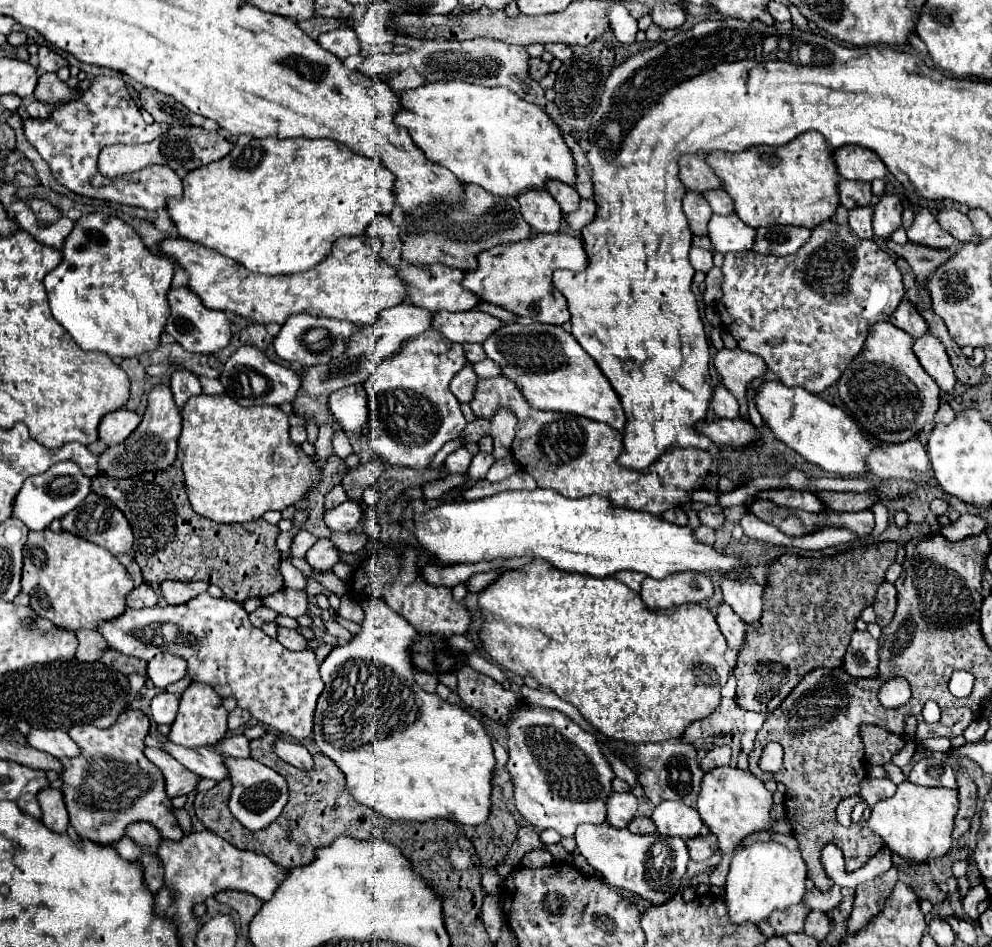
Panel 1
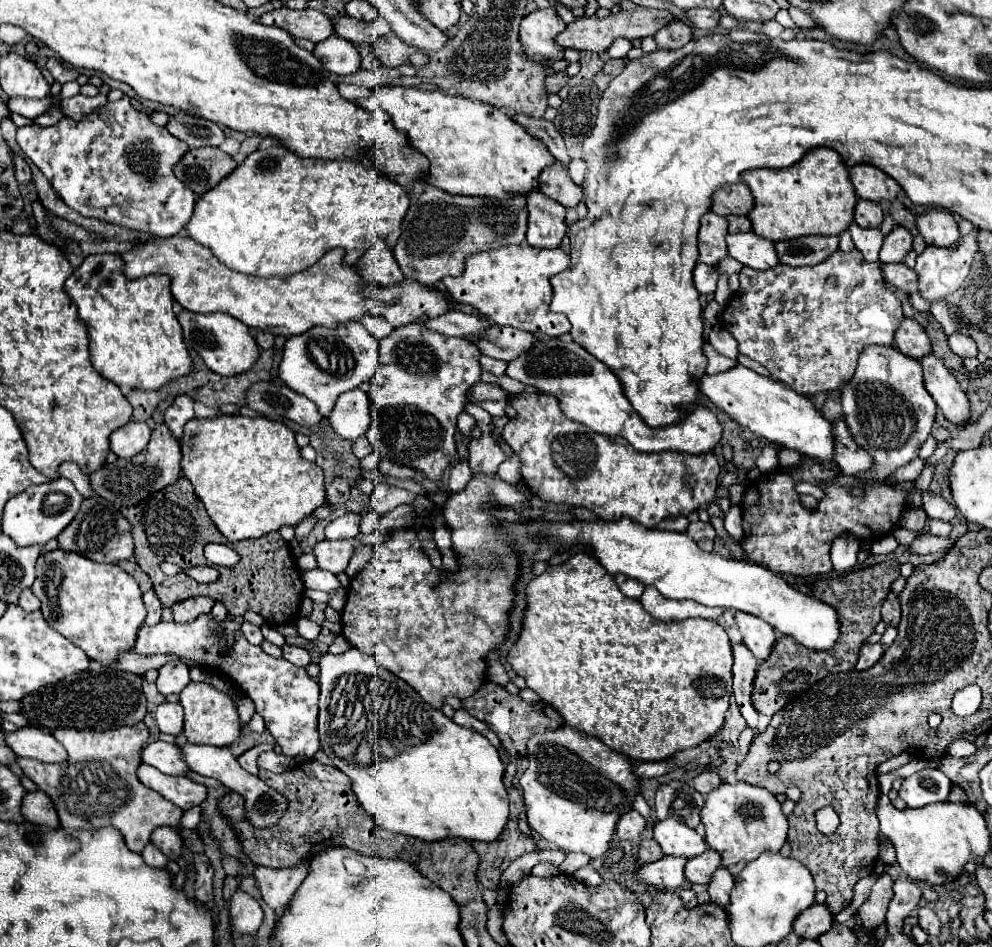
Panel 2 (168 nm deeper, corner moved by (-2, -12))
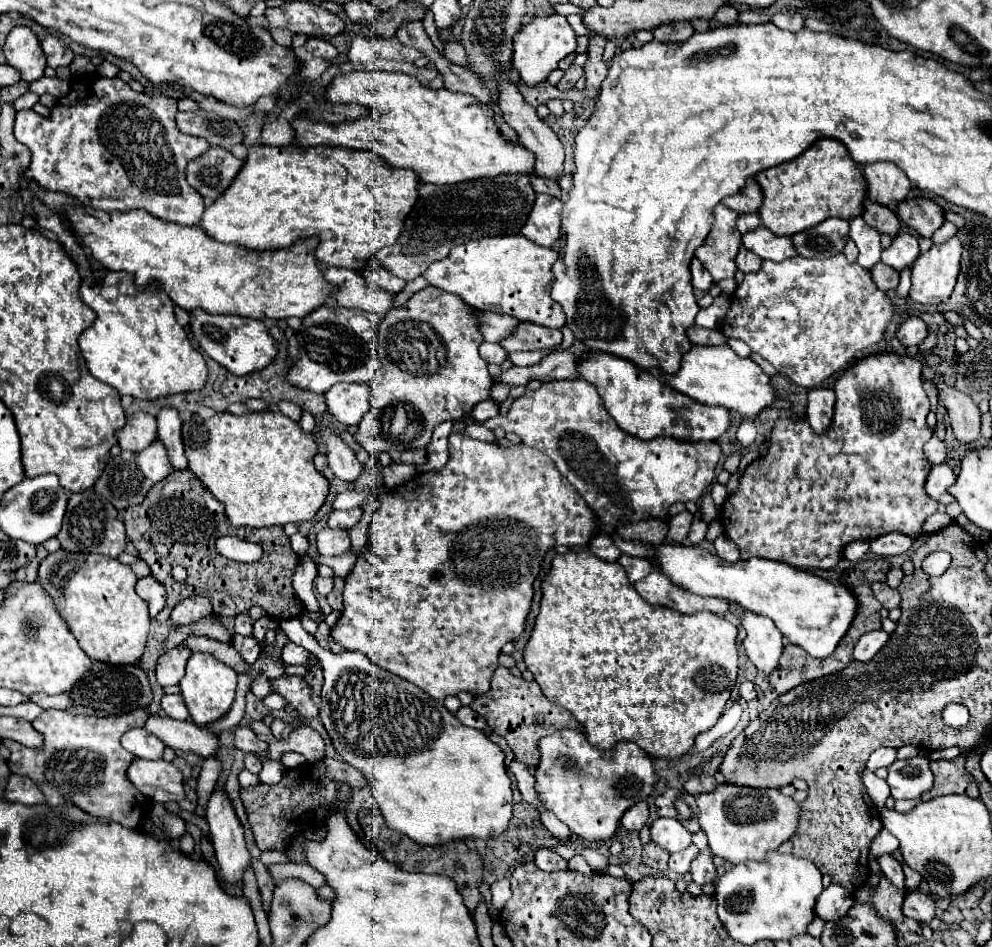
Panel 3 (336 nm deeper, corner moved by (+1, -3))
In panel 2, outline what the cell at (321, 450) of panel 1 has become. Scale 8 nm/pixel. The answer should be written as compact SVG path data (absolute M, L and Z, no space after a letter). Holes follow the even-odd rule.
M359 321L337 325L335 329L317 325L307 333L289 337L279 365L281 381L299 395L311 399L327 419L343 391L369 383L379 367L379 343Z

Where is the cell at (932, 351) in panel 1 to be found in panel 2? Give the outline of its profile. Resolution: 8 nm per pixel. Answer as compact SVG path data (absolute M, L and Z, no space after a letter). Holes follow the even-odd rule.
M925 355L919 363L925 375L925 389L935 399L945 419L949 419L953 425L967 425L971 421L969 399L955 375L935 355Z

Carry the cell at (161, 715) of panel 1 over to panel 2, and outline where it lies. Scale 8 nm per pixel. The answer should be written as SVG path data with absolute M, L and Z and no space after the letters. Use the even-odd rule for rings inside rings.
M161 703L157 707L155 719L163 733L171 733L177 737L183 731L183 707L179 703Z

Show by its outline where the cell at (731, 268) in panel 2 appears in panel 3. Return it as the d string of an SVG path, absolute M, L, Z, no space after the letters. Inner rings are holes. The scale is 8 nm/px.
M740 248L738 256L736 256L736 266L738 270L742 270L744 274L746 272L754 272L754 270L760 270L760 256L756 256L754 252L746 250L746 248Z

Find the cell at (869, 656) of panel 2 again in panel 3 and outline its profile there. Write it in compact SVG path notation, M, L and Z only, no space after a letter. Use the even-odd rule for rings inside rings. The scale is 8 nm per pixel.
M876 630L876 632L868 632L864 634L858 642L856 642L856 650L854 650L854 658L860 662L870 662L874 658L874 654L886 644L888 634L884 630Z

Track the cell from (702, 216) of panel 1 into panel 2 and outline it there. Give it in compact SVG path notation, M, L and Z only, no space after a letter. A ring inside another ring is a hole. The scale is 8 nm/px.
M707 213L701 219L699 253L701 253L703 263L717 267L719 261L729 255L725 235L727 235L727 219L725 217L715 215L715 213Z

